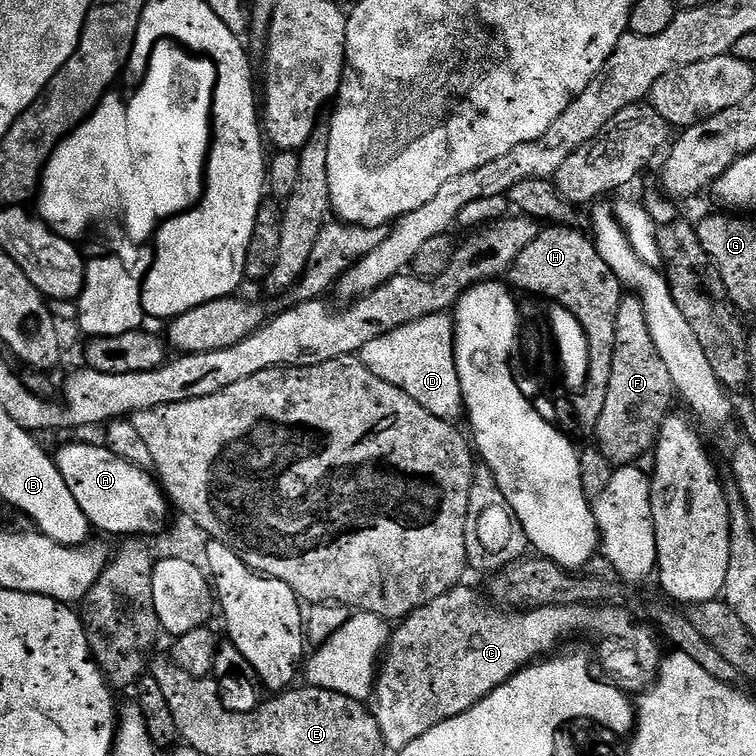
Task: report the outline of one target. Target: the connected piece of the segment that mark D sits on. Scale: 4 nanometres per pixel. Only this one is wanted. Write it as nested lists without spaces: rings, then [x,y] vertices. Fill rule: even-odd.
[[[449,313],[420,318],[368,342],[358,353],[363,364],[383,381],[398,386],[436,418],[455,423],[464,414],[464,396],[458,378],[455,321]]]

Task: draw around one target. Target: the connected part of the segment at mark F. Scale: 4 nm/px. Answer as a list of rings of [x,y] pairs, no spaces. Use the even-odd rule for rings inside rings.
[[[628,294],[621,299],[616,319],[614,334],[614,362],[610,370],[610,386],[606,390],[606,406],[602,406],[602,418],[598,418],[598,426],[594,429],[595,443],[605,458],[614,466],[628,466],[639,456],[653,451],[656,439],[660,436],[662,422],[673,411],[672,396],[677,395],[670,378],[670,370],[662,358],[658,358],[658,350],[654,350],[654,338],[650,338],[650,326],[646,326],[646,310],[642,310],[642,302],[635,294]]]

